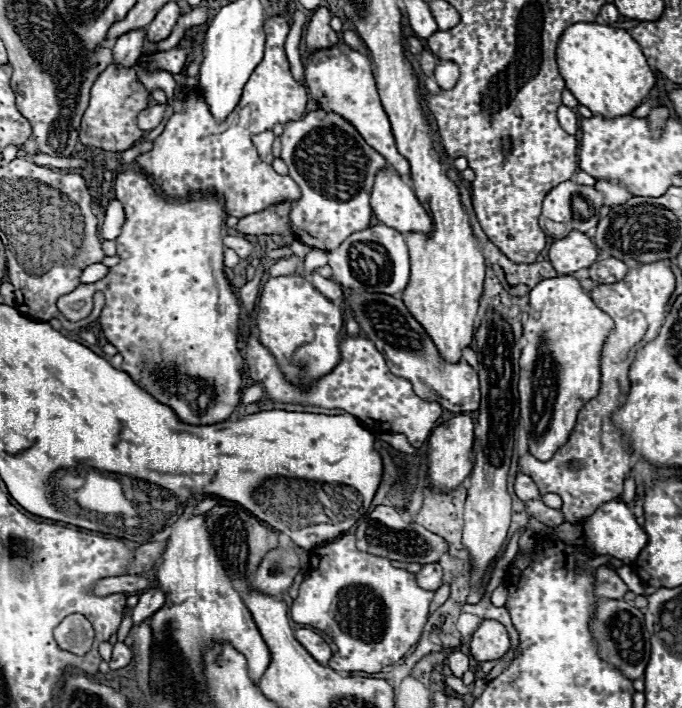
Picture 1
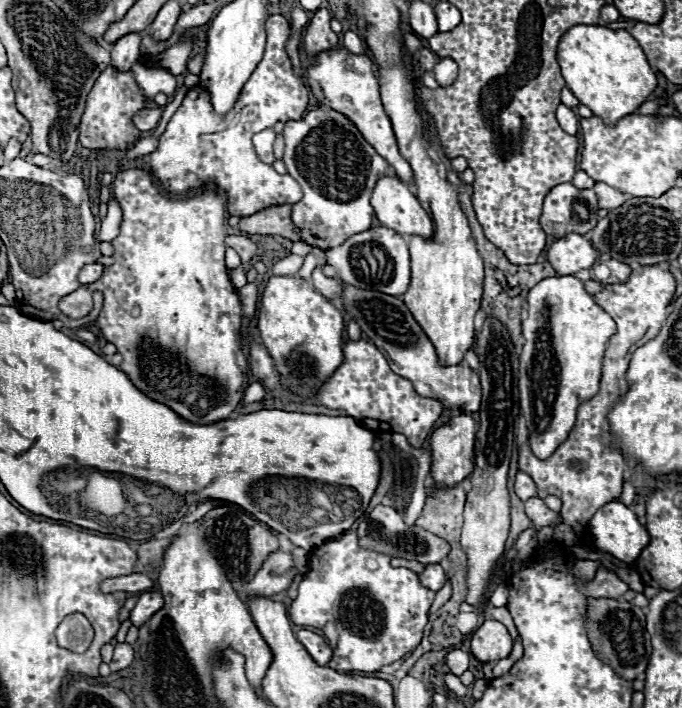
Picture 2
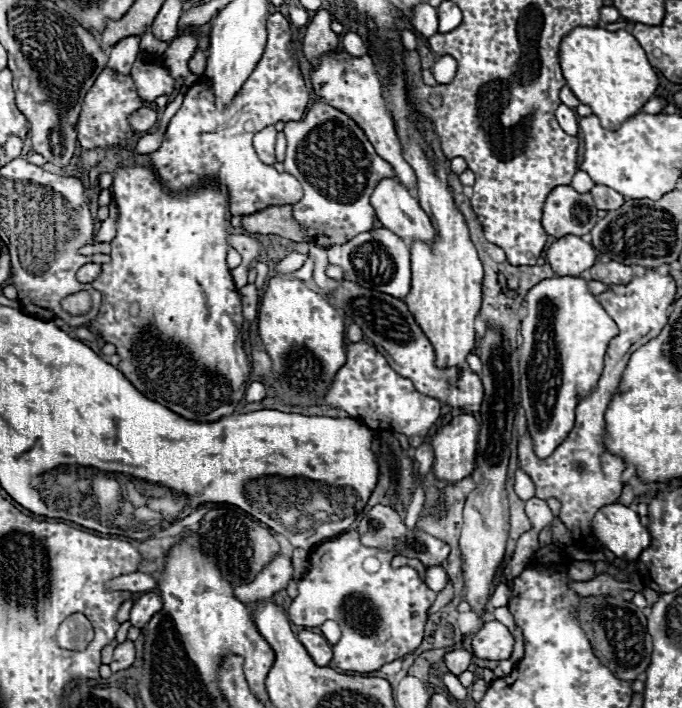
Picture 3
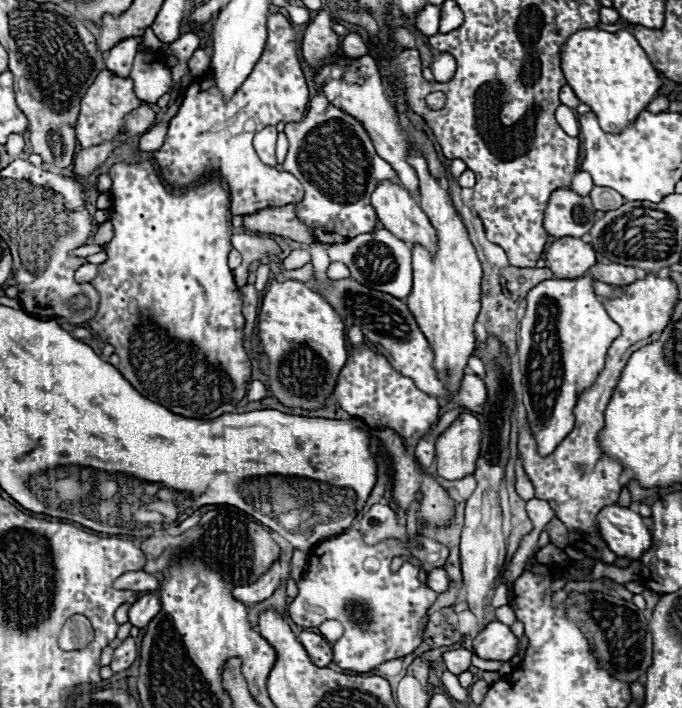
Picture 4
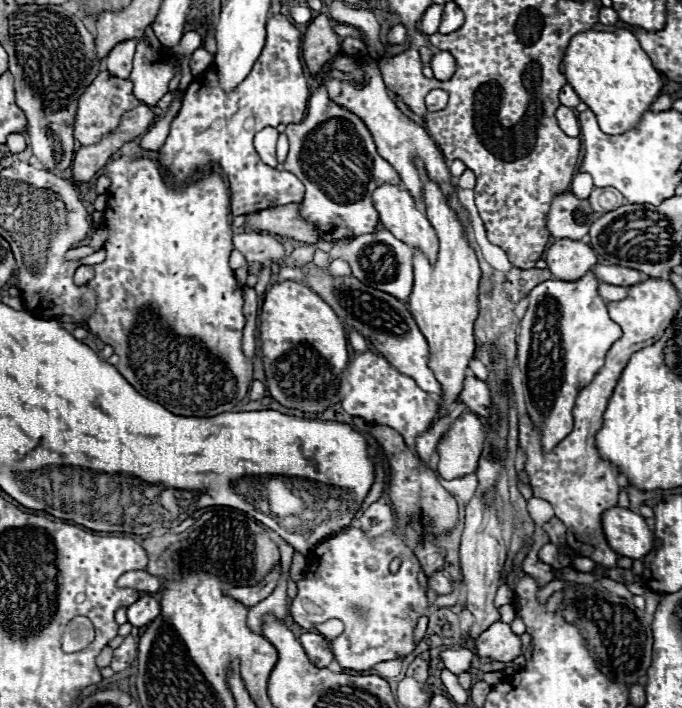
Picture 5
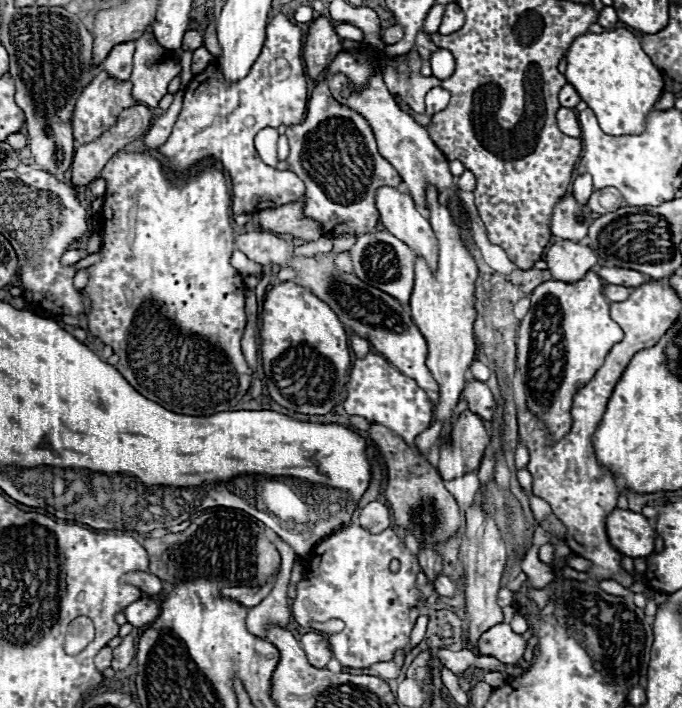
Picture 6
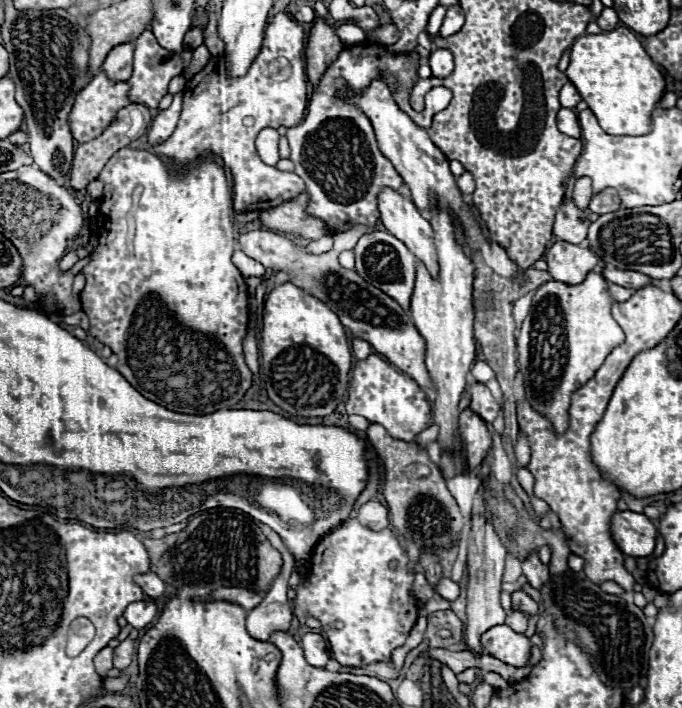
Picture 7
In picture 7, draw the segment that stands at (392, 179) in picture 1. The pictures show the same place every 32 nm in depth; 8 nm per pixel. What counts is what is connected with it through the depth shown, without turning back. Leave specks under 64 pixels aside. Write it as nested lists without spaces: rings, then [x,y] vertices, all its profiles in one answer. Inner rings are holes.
[[[380,190],[378,194],[378,210],[380,220],[386,230],[402,240],[410,252],[426,264],[430,274],[438,276],[438,260],[436,260],[436,246],[434,246],[434,232],[430,222],[422,218],[418,208],[412,200],[402,196],[396,190]]]

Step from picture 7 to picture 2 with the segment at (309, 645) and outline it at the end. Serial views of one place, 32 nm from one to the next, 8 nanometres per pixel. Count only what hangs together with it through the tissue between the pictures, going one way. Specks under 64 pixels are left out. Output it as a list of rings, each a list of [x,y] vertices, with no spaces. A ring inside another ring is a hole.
[[[300,630],[296,632],[296,638],[304,644],[304,648],[308,650],[308,654],[320,664],[320,666],[326,666],[332,658],[332,648],[328,646],[328,642],[320,636],[320,634],[314,634],[310,630]]]

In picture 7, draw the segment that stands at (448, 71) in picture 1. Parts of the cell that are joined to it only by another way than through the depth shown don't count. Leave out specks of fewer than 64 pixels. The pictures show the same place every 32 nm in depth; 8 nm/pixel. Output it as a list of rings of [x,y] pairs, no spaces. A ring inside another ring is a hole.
[[[436,48],[430,54],[430,68],[432,68],[432,76],[436,78],[446,78],[446,74],[450,74],[450,70],[454,70],[454,58],[448,50],[444,48]]]

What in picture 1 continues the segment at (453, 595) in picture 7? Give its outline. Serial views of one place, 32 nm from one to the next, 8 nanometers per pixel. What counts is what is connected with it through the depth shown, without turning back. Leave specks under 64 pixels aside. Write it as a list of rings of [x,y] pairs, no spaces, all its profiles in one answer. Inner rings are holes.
[[[438,562],[432,564],[424,564],[422,570],[416,574],[416,582],[418,586],[422,586],[424,590],[438,590],[442,584],[442,568]]]

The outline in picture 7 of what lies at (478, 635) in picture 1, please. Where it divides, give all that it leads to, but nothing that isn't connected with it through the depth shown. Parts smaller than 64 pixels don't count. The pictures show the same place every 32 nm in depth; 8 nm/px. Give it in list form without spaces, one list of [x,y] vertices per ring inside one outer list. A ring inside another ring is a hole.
[[[506,624],[492,626],[486,634],[482,634],[480,642],[482,642],[482,650],[486,650],[486,654],[490,654],[510,666],[516,666],[516,668],[520,668],[528,662],[528,652],[532,646],[524,634],[514,632]]]

